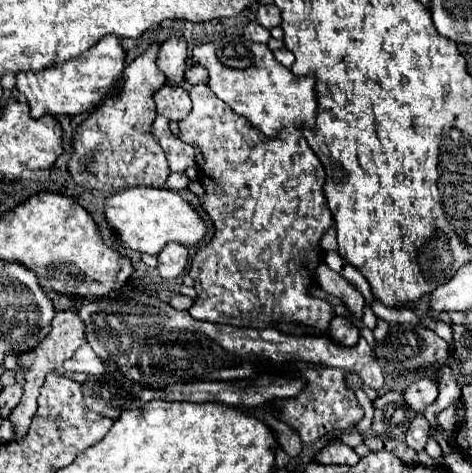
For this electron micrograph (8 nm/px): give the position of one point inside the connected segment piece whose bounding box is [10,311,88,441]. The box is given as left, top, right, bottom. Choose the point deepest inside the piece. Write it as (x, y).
(67, 334)

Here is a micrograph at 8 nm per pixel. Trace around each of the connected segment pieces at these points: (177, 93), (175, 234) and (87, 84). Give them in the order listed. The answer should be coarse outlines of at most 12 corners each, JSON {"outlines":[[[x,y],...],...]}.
{"outlines":[[[182,85],[154,93],[156,111],[168,121],[190,115],[190,93]],[[130,187],[104,213],[124,247],[198,245],[202,215],[166,187]],[[102,37],[82,57],[16,87],[34,119],[78,115],[118,85],[124,49]]]}

